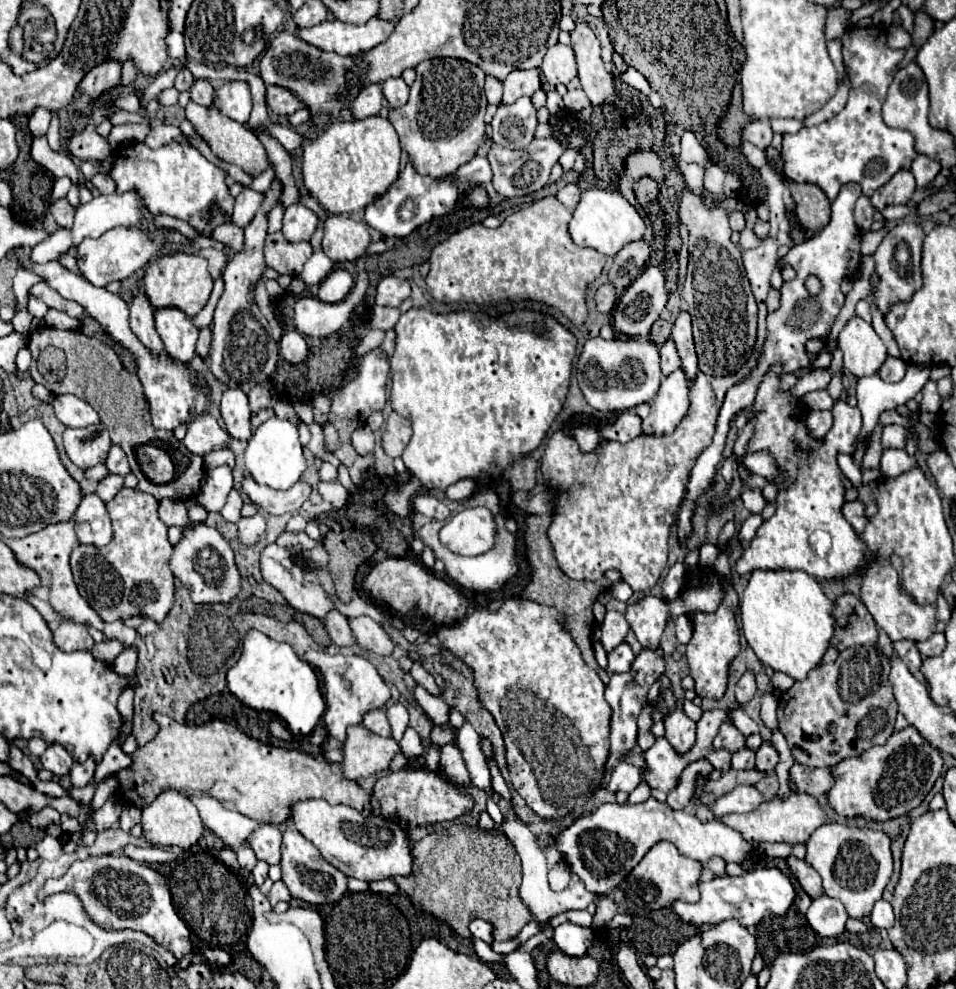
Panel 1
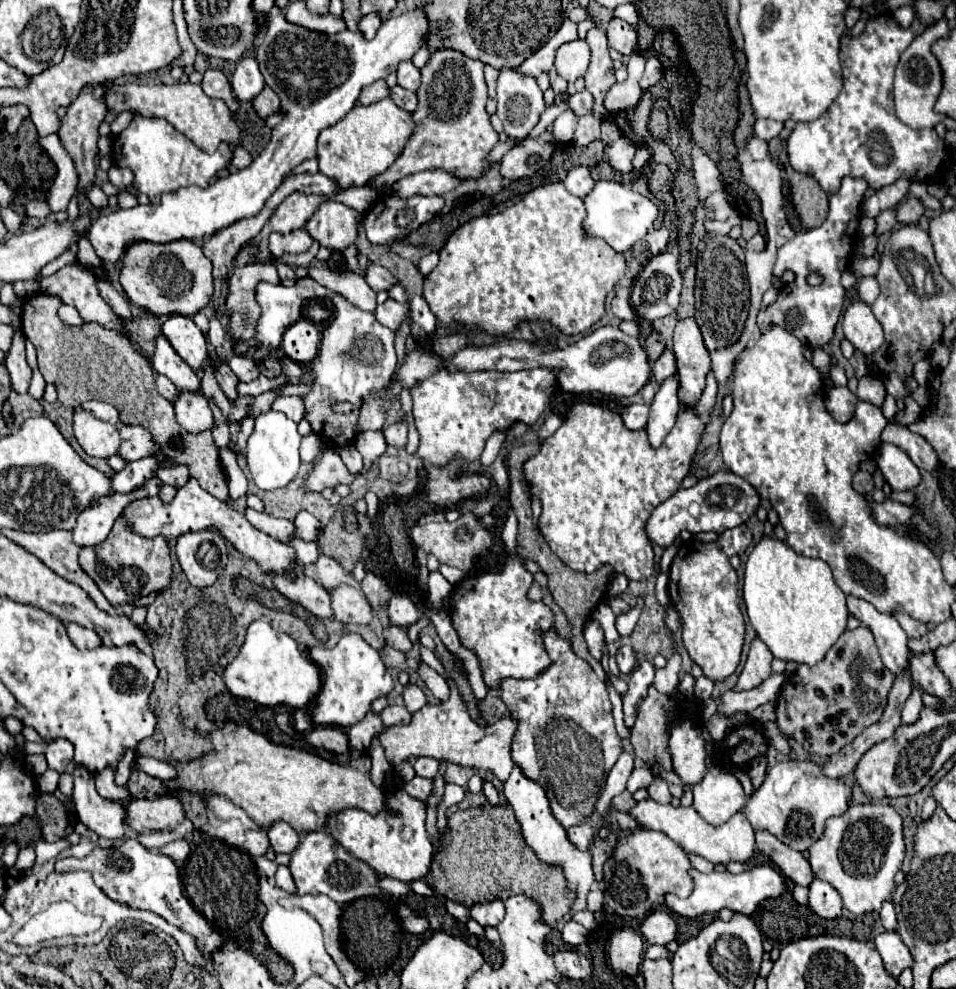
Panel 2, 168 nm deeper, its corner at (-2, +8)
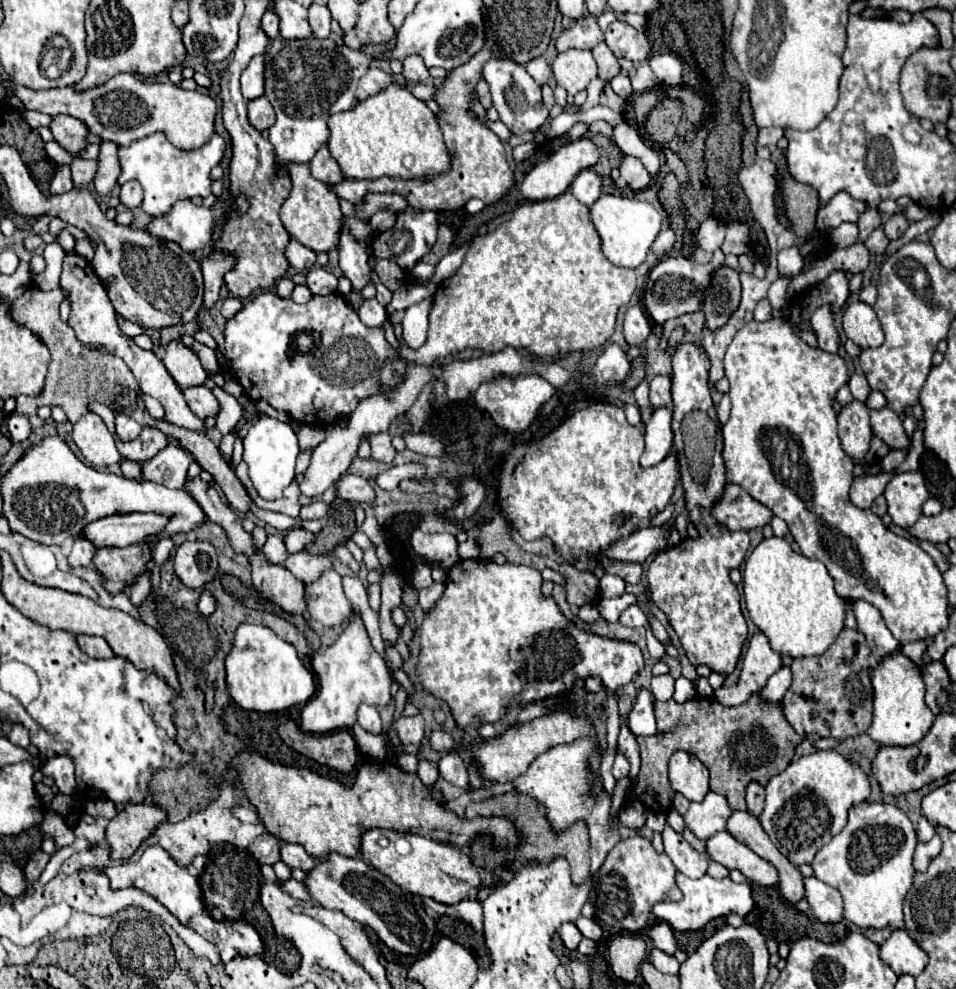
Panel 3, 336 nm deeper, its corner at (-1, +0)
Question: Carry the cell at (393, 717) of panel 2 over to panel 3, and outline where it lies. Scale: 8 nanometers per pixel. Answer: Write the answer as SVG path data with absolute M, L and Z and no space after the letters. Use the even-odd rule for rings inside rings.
M421 713L415 717L401 717L395 723L395 729L397 729L397 733L405 745L421 743L425 737L425 721L423 721Z

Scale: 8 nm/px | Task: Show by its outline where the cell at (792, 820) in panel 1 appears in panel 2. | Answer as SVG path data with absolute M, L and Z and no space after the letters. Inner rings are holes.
M790 759L768 771L768 777L748 797L742 813L752 823L754 831L768 831L796 851L806 851L824 831L824 821L842 815L848 809L850 787L842 781L822 775L822 769L812 761Z

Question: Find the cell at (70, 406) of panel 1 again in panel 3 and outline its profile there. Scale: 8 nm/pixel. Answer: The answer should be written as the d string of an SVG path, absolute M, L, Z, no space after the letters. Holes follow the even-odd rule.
M117 415L117 419L115 419L115 433L117 433L117 437L121 437L121 441L133 441L133 439L137 439L139 437L139 433L141 433L141 425L135 421L135 419L131 419L129 415Z

